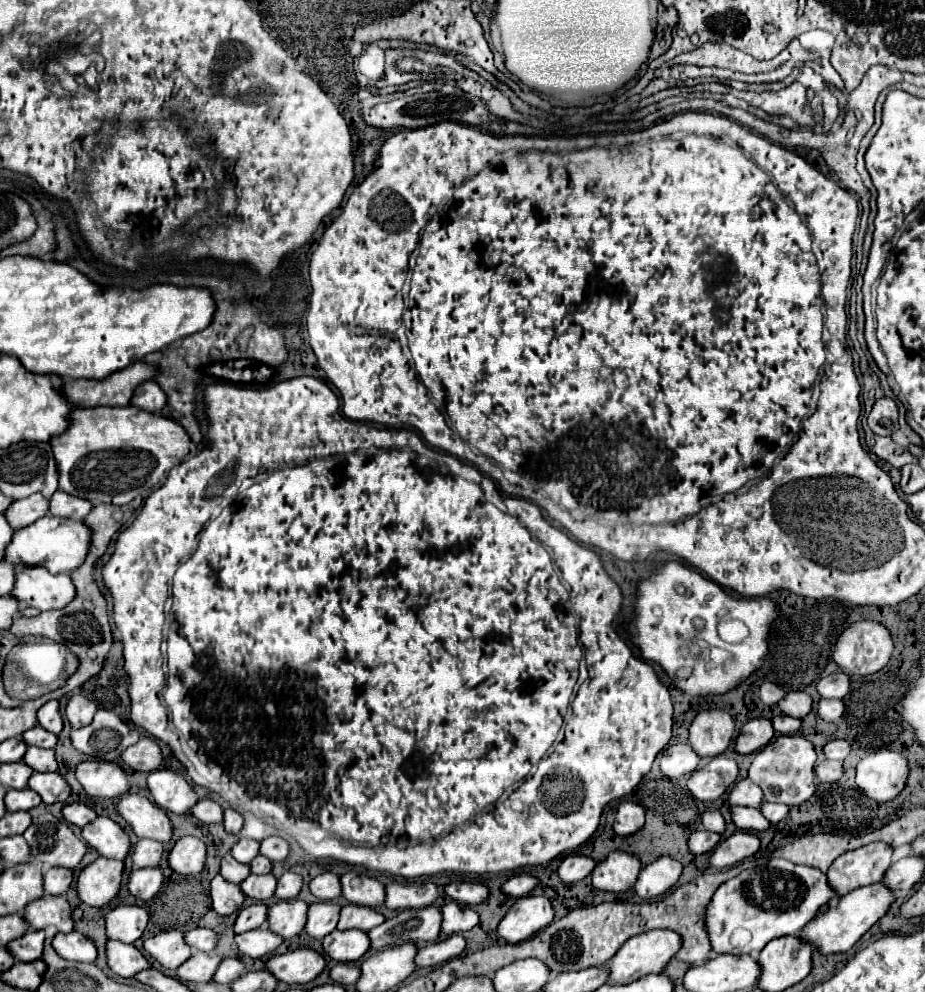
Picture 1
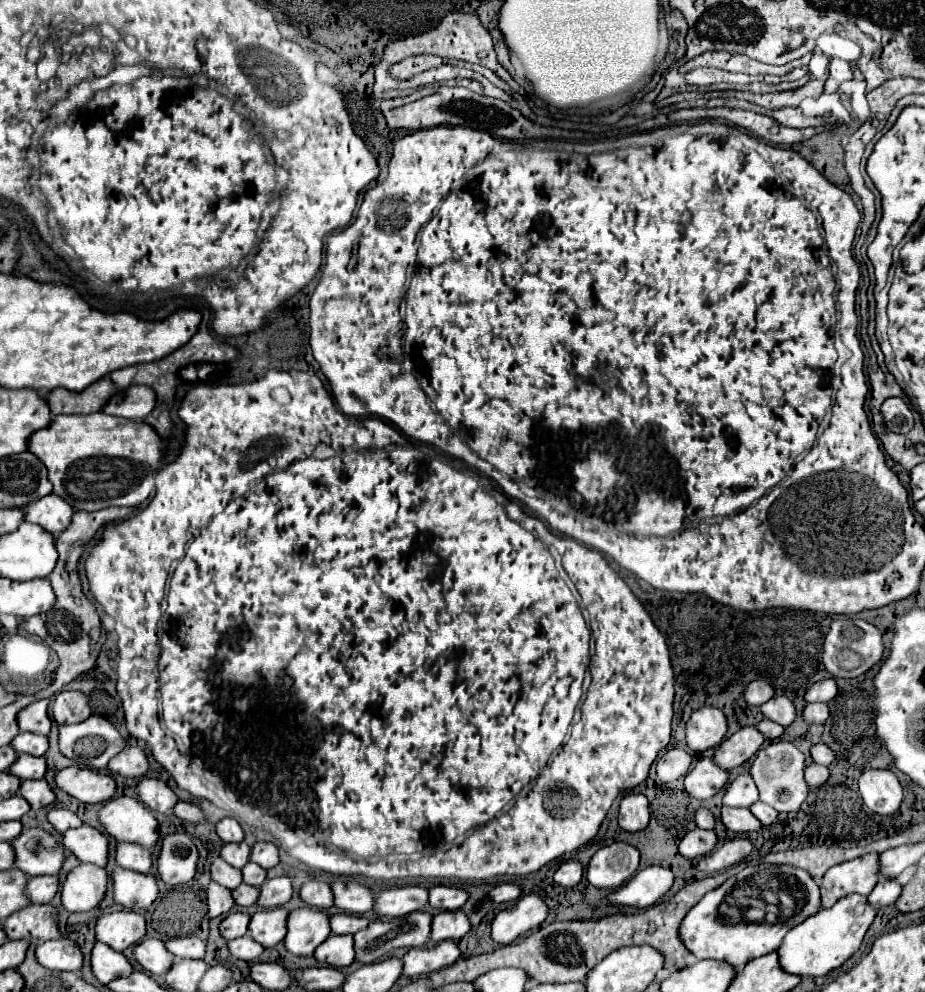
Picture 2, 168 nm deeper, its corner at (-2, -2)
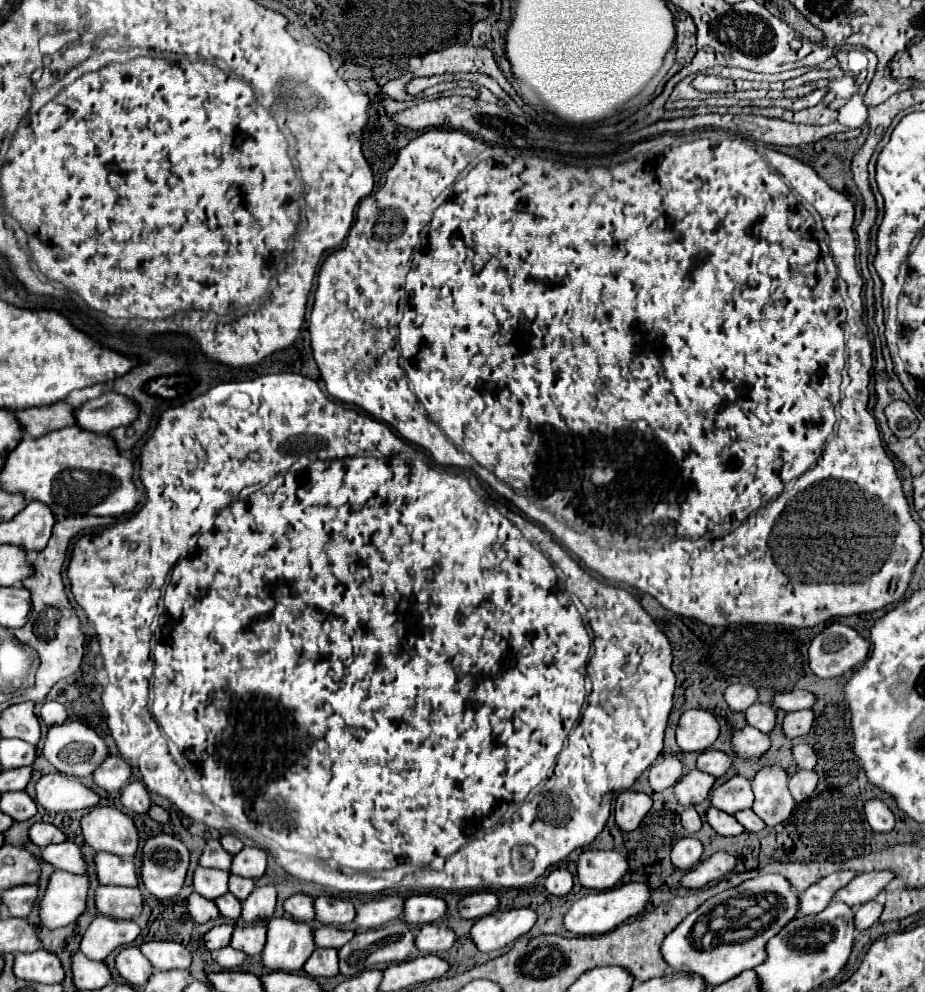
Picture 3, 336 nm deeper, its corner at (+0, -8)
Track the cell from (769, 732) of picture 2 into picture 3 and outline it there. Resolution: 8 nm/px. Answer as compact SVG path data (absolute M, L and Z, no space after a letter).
M745 726L731 734L731 750L737 758L759 758L769 750L769 736Z

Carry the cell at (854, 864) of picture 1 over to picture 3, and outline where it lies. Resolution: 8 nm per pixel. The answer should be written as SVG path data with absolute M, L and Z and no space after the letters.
M835 872L835 874L829 874L827 878L821 878L813 886L809 886L803 894L799 894L797 918L799 916L809 916L809 914L819 914L821 910L825 910L825 906L833 898L833 894L841 886L851 882L853 878L855 878L855 872Z

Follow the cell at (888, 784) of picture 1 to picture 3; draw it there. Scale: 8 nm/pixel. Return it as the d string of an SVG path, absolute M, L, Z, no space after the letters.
M877 798L867 800L865 816L867 816L867 822L873 828L873 832L891 832L895 826L895 818L893 818L891 810Z

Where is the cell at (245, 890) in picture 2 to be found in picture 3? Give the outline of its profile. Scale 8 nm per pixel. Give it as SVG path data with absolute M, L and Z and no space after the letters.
M227 892L221 898L215 898L213 902L215 902L215 906L217 906L217 910L219 910L219 914L223 918L231 918L231 920L239 918L239 914L241 914L241 900L233 898L233 894Z

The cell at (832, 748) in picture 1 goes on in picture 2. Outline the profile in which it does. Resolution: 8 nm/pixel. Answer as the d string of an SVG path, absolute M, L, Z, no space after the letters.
M815 744L811 748L811 756L817 764L823 764L823 766L829 766L835 760L835 752L827 744Z

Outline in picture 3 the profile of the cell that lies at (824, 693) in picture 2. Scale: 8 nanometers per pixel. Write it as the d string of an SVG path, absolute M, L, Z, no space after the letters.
M791 690L791 692L781 692L773 696L773 708L785 710L785 712L811 708L813 704L815 704L815 696L807 690Z

